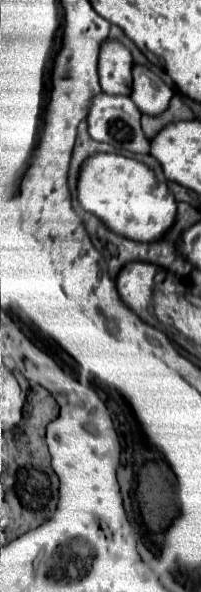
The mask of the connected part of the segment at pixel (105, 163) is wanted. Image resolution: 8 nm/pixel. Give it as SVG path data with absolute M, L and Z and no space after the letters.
M97 153L83 163L77 191L81 207L97 215L109 231L131 241L155 243L169 231L177 217L177 203L169 187L167 191L157 191L157 187L157 177L147 165L123 155Z

